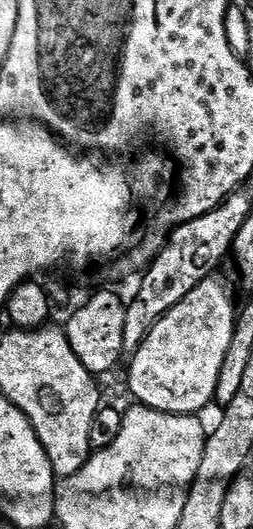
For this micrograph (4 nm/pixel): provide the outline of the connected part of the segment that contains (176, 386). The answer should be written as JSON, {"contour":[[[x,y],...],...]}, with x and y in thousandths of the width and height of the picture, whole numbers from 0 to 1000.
{"contour":[[[822,522],[715,573],[684,578],[684,586],[656,590],[581,626],[581,637],[565,641],[549,658],[514,667],[518,690],[502,696],[502,726],[561,769],[660,779],[676,786],[767,786],[798,781],[798,771],[838,767],[874,692],[921,645],[937,599],[929,567],[913,561],[893,533],[862,529],[858,522]]]}

